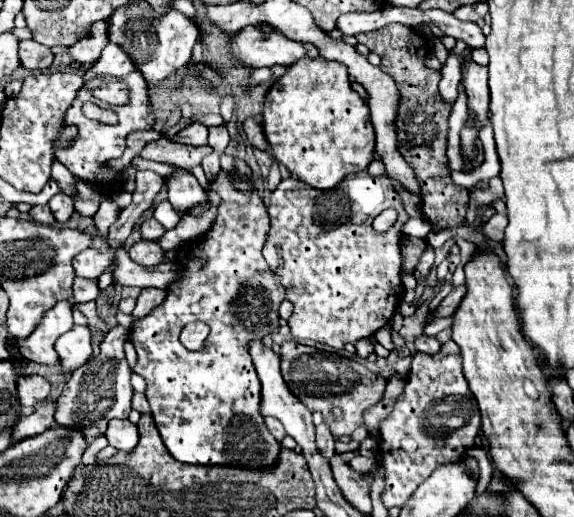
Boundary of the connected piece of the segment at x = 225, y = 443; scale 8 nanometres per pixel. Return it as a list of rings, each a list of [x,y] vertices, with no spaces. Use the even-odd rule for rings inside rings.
[[[234,159],[234,169],[230,173],[226,171],[220,171],[218,177],[210,183],[210,189],[206,191],[206,195],[210,193],[218,193],[220,195],[220,205],[218,205],[218,215],[214,219],[214,223],[210,225],[210,229],[198,237],[198,239],[192,239],[192,241],[186,241],[182,243],[178,249],[176,249],[176,263],[178,263],[178,279],[168,287],[168,295],[166,299],[162,301],[162,305],[158,305],[150,315],[138,319],[132,323],[130,327],[130,341],[138,353],[138,363],[134,367],[134,373],[142,375],[144,381],[146,381],[146,399],[150,403],[150,409],[152,409],[152,417],[156,421],[156,427],[162,435],[162,441],[164,445],[168,447],[170,455],[182,463],[202,463],[202,465],[272,465],[276,461],[276,455],[278,455],[278,441],[270,435],[270,431],[266,429],[264,425],[264,419],[260,415],[260,381],[256,377],[256,371],[254,371],[254,365],[252,365],[252,359],[248,355],[248,345],[252,339],[264,339],[266,335],[274,333],[278,327],[280,327],[280,315],[278,315],[278,309],[280,309],[280,303],[284,301],[286,297],[286,291],[284,291],[284,285],[280,283],[280,277],[268,267],[268,263],[264,261],[262,257],[262,247],[268,239],[268,233],[270,233],[270,217],[268,217],[268,211],[266,211],[266,205],[262,201],[262,197],[258,195],[256,189],[252,191],[240,191],[234,187],[234,179],[236,177],[248,177],[248,181],[252,183],[252,171],[248,167],[248,163],[244,159]],[[196,321],[202,321],[210,327],[210,335],[208,339],[204,341],[204,347],[200,351],[186,351],[186,347],[180,343],[180,331],[184,329],[184,325],[188,323],[196,323]]]

